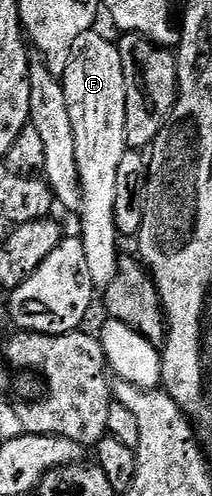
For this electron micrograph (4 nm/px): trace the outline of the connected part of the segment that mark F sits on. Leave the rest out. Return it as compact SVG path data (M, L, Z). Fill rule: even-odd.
M90 31L79 35L79 39L75 39L75 43L69 52L69 62L65 68L63 84L65 86L65 94L67 95L67 107L71 111L71 128L75 130L75 159L77 160L79 177L81 179L81 207L79 210L79 216L81 216L81 230L79 230L79 236L83 243L83 251L87 254L87 268L91 270L91 283L93 284L93 288L97 291L104 291L107 286L112 283L117 274L117 262L119 260L117 241L119 242L119 234L117 224L115 223L115 183L119 176L119 163L127 151L125 144L125 116L127 115L127 91L125 87L127 84L127 75L123 71L123 59L121 58L121 52L117 50L116 44L114 44L112 40L109 42L107 38L100 37L97 31Z

